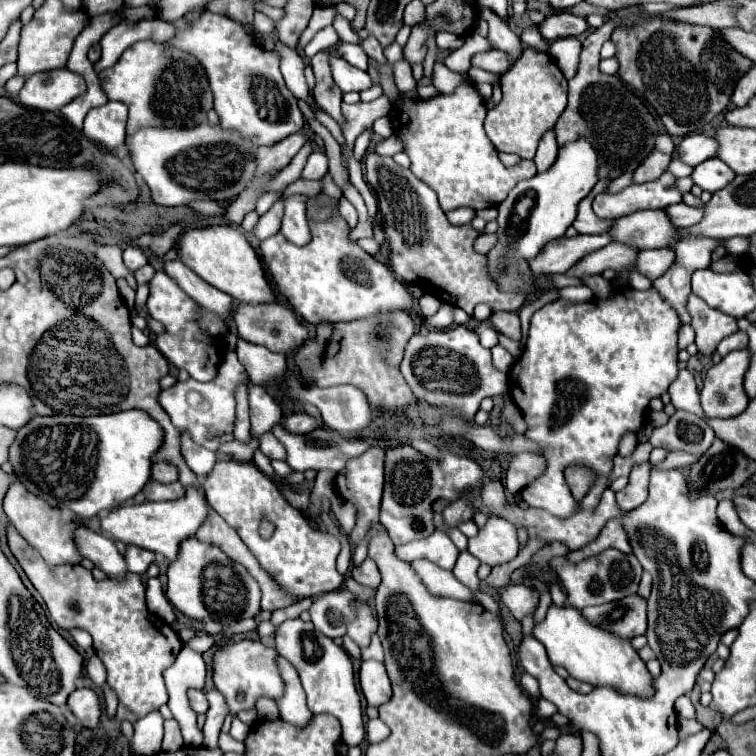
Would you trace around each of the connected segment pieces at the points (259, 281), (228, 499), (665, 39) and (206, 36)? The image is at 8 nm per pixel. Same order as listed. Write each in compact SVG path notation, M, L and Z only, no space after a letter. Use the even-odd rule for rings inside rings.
M208 226L208 228L186 230L178 242L178 254L180 260L188 268L192 268L202 280L230 294L236 302L268 304L274 302L276 298L256 250L246 240L246 236L234 226Z
M218 460L202 482L202 488L206 492L208 504L226 520L228 526L238 532L242 542L256 556L258 564L286 594L296 598L314 598L342 586L344 576L336 570L336 558L340 552L338 538L312 530L304 516L284 500L276 484L254 464ZM262 520L272 522L276 528L270 538L262 538L258 532Z
M652 18L638 22L636 28L616 28L612 34L612 42L616 44L616 60L618 60L618 76L636 88L650 106L658 112L662 124L666 126L668 134L686 136L696 128L708 124L716 114L720 114L732 96L732 86L736 86L736 78L748 70L748 58L736 54L732 48L724 46L716 32L706 26L692 26L692 24L678 24L672 20Z
M204 12L200 20L190 26L186 26L182 18L176 20L174 26L178 34L170 44L200 58L214 92L214 110L224 130L238 132L252 146L272 146L302 130L304 118L294 94L284 84L278 56L272 50L256 46L244 26L212 12Z

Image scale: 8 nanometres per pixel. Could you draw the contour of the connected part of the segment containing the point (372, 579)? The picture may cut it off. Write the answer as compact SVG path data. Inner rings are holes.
M366 558L366 560L362 562L362 566L358 566L358 568L352 570L352 578L354 578L358 584L362 584L362 586L366 586L366 588L372 588L372 590L376 590L376 588L380 586L380 572L378 572L376 564L374 564L370 558Z

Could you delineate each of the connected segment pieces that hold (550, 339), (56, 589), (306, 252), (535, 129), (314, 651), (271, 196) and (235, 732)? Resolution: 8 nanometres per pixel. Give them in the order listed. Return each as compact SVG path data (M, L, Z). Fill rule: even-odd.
M622 288L608 300L590 300L584 304L564 304L554 300L530 318L530 336L526 340L522 356L512 366L510 396L520 408L526 422L524 438L538 444L538 454L546 460L546 470L534 478L524 490L520 490L522 500L532 506L554 514L556 518L568 518L578 512L592 512L602 492L608 488L608 478L612 472L612 458L618 454L618 444L624 434L638 432L648 422L648 402L660 396L676 380L678 374L678 348L676 330L680 326L678 314L656 296L656 290L632 290ZM582 462L598 474L596 484L578 502L572 498L570 488L564 482L562 470L572 464Z
M10 524L6 526L6 532L10 552L26 572L32 586L44 598L54 622L64 630L82 628L90 632L94 652L106 666L106 682L116 692L118 704L132 710L138 718L144 718L166 704L168 692L162 672L176 660L176 654L182 650L182 642L176 630L162 630L165 622L146 610L146 586L142 576L128 572L118 578L110 576L96 582L92 572L80 564L46 564L40 552L30 546Z
M338 212L328 222L310 222L310 232L312 240L306 246L294 246L282 234L260 244L274 282L298 316L318 324L322 320L348 322L388 312L414 312L416 298L396 280L386 264L376 262L356 242L348 240L350 230Z
M524 48L512 70L502 74L500 88L502 100L486 116L486 134L500 152L512 152L520 158L534 158L538 140L546 130L554 128L556 120L566 108L566 78L560 74L560 68L556 62L552 62L550 56L534 48Z
M286 620L276 630L276 650L280 656L284 656L300 674L304 692L308 696L308 708L314 714L328 712L336 716L342 727L342 740L348 746L357 746L365 738L366 731L362 722L362 708L360 708L360 696L354 686L354 670L350 656L344 648L336 646L328 636L318 632L312 622Z
M267 192L262 194L258 200L256 200L256 214L258 216L262 216L262 214L266 214L268 212L268 208L278 200L278 198L282 197L283 192Z
M234 718L234 720L232 720L232 728L230 728L230 736L232 736L232 738L236 738L236 740L244 742L244 740L246 740L246 736L248 736L248 732L250 732L250 726L246 726L246 724L244 724L244 722L240 722L238 718Z

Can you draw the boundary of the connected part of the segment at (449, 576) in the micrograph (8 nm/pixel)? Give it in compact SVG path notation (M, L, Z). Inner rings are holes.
M412 562L412 568L418 572L418 576L424 580L424 584L428 586L428 590L436 596L452 596L458 600L470 600L472 592L460 584L452 572L448 570L440 570L438 566L434 566L432 562Z

